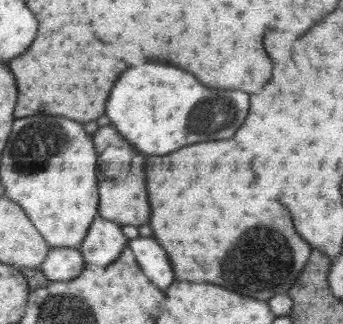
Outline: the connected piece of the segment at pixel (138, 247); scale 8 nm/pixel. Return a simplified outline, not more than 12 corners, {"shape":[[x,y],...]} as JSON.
{"shape":[[154,237],[128,241],[144,275],[166,289],[174,283],[168,253]]}

